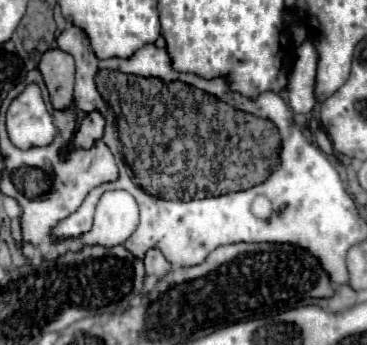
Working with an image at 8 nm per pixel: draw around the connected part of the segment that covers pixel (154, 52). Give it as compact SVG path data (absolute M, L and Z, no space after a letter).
M156 44L142 46L140 50L136 50L132 60L136 60L132 64L136 68L134 70L136 76L160 78L164 82L172 82L172 80L180 80L182 78L182 74L172 68L172 58L170 58L168 50L166 48L158 48Z

